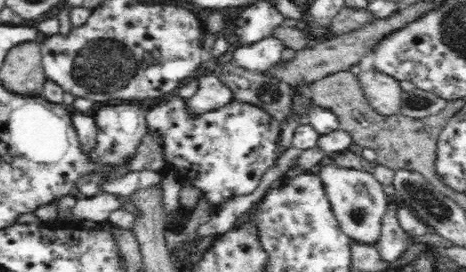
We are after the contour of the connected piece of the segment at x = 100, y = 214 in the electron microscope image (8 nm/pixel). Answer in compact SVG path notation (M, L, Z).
M102 192L93 197L78 197L76 204L70 208L69 218L77 222L92 220L96 222L105 222L109 220L110 213L113 210L120 210L124 208L126 200L123 196L113 193Z

